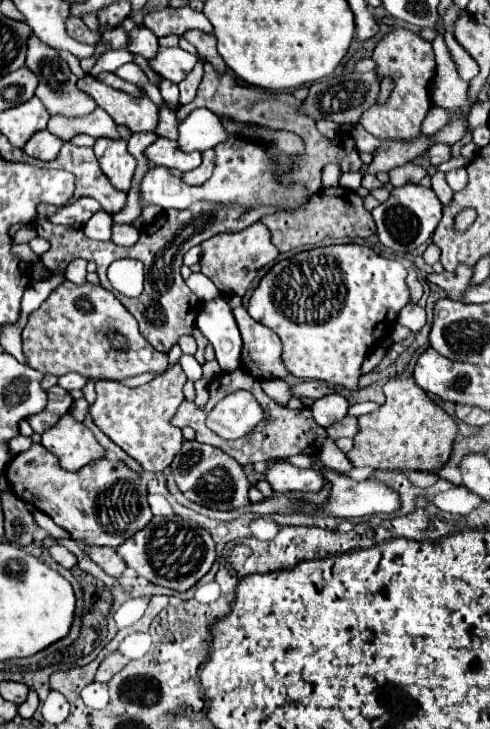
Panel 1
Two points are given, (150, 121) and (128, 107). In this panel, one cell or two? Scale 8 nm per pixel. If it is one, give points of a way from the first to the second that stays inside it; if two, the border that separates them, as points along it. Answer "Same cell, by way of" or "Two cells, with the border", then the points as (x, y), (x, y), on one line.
Same cell, by way of (138, 113)

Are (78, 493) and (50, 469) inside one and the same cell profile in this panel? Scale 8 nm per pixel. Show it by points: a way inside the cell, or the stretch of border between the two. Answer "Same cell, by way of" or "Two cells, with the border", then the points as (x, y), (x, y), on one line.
Same cell, by way of (73, 489)

